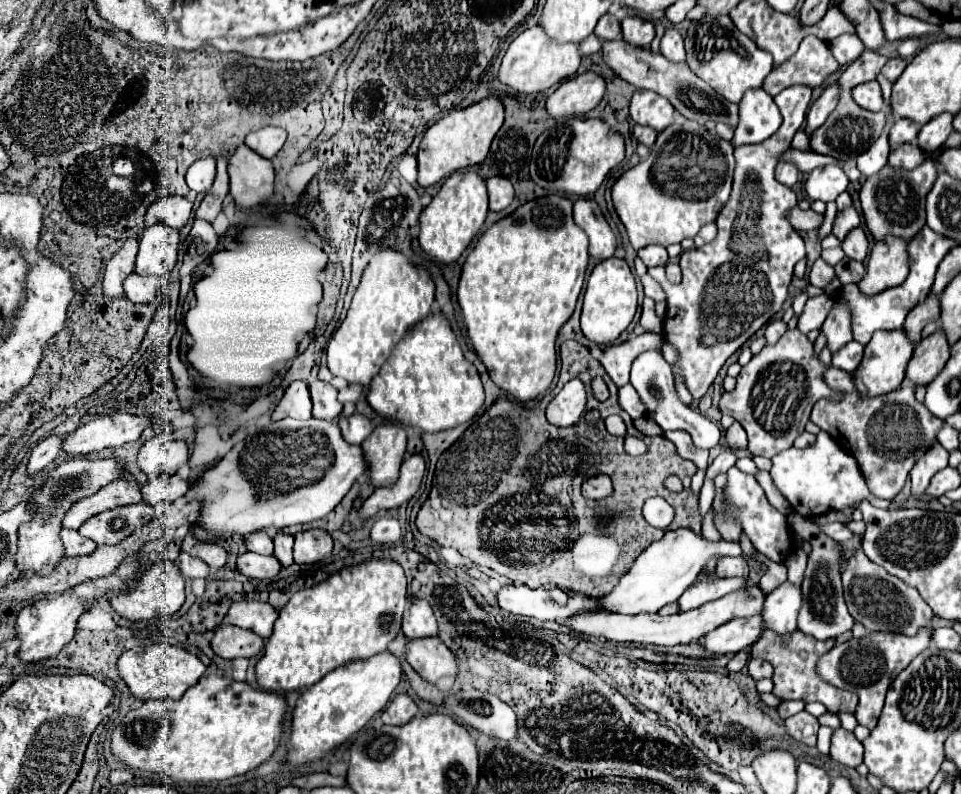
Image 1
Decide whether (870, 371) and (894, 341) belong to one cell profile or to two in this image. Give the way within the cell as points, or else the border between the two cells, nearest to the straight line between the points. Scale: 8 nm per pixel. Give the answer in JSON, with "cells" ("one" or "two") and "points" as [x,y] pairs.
{"cells":"one","points":[[873,370]]}

